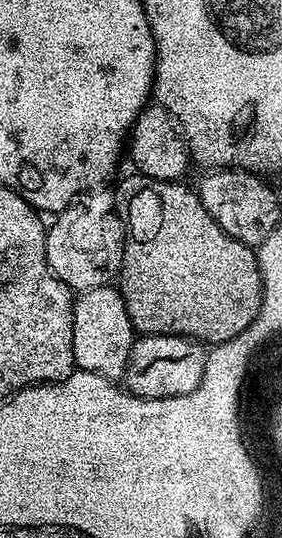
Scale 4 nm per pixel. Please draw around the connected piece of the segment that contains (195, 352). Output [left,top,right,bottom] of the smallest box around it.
[125,336,207,400]

